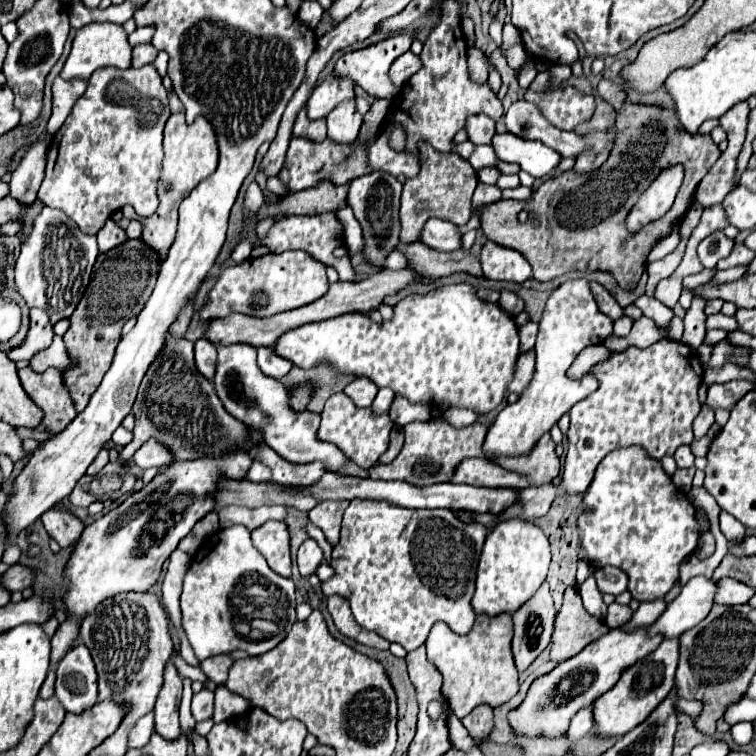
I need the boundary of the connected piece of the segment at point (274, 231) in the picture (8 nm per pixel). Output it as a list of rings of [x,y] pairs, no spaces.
[[[337,211],[335,213],[319,213],[315,217],[295,215],[295,217],[277,219],[275,225],[271,227],[269,235],[265,239],[261,239],[261,243],[267,245],[271,253],[283,253],[283,251],[289,251],[289,249],[303,249],[303,251],[311,253],[315,259],[319,259],[321,263],[333,265],[339,271],[341,281],[355,281],[355,271],[351,269],[351,263],[337,263],[337,259],[331,255],[335,247],[345,245],[345,227],[337,219]]]

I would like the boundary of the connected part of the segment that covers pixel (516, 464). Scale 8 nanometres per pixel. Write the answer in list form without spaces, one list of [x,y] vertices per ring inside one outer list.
[[[545,433],[535,449],[529,455],[523,457],[501,457],[497,461],[497,465],[503,465],[503,469],[513,471],[513,473],[521,473],[521,477],[525,477],[531,485],[533,483],[551,483],[561,469],[559,457],[555,453],[555,443],[551,439],[549,433]]]

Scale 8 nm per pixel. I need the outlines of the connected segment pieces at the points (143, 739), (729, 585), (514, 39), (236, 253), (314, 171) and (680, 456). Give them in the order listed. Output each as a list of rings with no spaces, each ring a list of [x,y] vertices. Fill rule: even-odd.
[[[147,713],[147,715],[141,717],[141,719],[137,721],[137,725],[131,729],[131,733],[129,733],[129,747],[139,749],[139,747],[147,745],[147,741],[149,741],[151,735],[153,735],[153,731],[155,731],[153,713]]]
[[[719,579],[717,581],[717,591],[715,591],[715,603],[721,605],[741,605],[751,599],[755,591],[747,587],[745,583],[733,581],[733,579]]]
[[[511,22],[506,23],[503,27],[502,39],[502,54],[504,55],[506,49],[521,41],[519,30]]]
[[[248,239],[244,240],[234,249],[233,253],[231,254],[231,258],[237,264],[242,263],[243,261],[249,259],[252,249],[253,241]]]
[[[293,137],[291,145],[287,149],[287,157],[285,157],[285,165],[279,171],[279,181],[283,181],[283,185],[289,187],[289,191],[301,191],[301,189],[309,189],[315,183],[329,179],[335,185],[341,185],[349,179],[355,179],[359,175],[371,173],[371,169],[367,167],[367,145],[359,141],[351,143],[351,145],[337,145],[331,139],[323,141],[323,143],[313,143],[309,139],[299,139]]]
[[[681,445],[677,451],[675,451],[675,461],[677,461],[677,467],[693,467],[695,463],[695,455],[691,453],[691,447],[689,445]]]

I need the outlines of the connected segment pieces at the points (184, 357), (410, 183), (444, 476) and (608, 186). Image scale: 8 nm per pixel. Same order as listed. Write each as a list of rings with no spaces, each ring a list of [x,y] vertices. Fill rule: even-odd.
[[[173,335],[167,337],[165,349],[159,353],[157,361],[151,363],[147,375],[143,377],[137,401],[133,405],[133,415],[133,441],[121,451],[125,461],[129,461],[131,455],[147,439],[155,437],[161,445],[167,445],[167,449],[171,449],[173,461],[189,461],[191,457],[215,457],[215,453],[231,453],[231,449],[243,449],[249,453],[249,457],[267,465],[273,473],[273,481],[283,485],[311,485],[325,473],[325,467],[319,461],[309,465],[291,465],[291,461],[283,461],[283,457],[271,453],[271,449],[267,449],[263,441],[255,443],[251,439],[249,427],[223,409],[213,383],[207,381],[207,377],[199,375],[199,371],[195,369],[193,341],[187,339],[177,339]]]
[[[427,145],[425,149],[421,149],[421,161],[423,161],[421,173],[413,179],[407,179],[403,185],[401,211],[399,211],[403,243],[419,241],[421,227],[431,217],[447,219],[455,225],[463,225],[471,217],[471,199],[477,187],[477,171],[471,167],[471,163],[457,153],[437,153]]]
[[[431,419],[423,423],[411,423],[403,427],[405,431],[405,443],[401,453],[387,465],[375,465],[369,469],[369,477],[373,479],[401,479],[413,485],[431,485],[431,483],[441,483],[449,481],[453,469],[457,463],[465,457],[483,457],[481,445],[487,433],[487,425],[481,425],[475,421],[469,427],[455,429],[453,425],[441,421],[441,419]]]
[[[601,79],[597,93],[619,111],[617,129],[621,131],[619,141],[615,143],[615,149],[603,167],[589,175],[565,171],[557,177],[551,177],[535,191],[529,205],[513,199],[499,199],[495,203],[483,205],[479,209],[481,231],[491,241],[521,251],[531,263],[533,277],[537,281],[551,281],[573,269],[603,269],[611,271],[623,289],[633,289],[645,269],[643,253],[647,255],[659,239],[667,237],[671,225],[685,215],[699,181],[719,159],[721,149],[709,135],[689,135],[685,131],[677,131],[681,125],[675,111],[671,109],[667,111],[659,107],[625,105],[625,91],[617,83]],[[677,163],[685,165],[685,181],[671,211],[659,221],[647,225],[643,231],[635,235],[627,233],[625,217],[635,205],[637,197],[647,189],[661,169]],[[523,209],[531,211],[531,219],[529,223],[519,225],[517,213]]]

